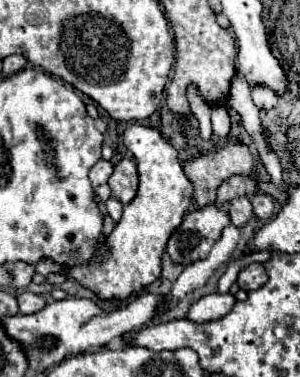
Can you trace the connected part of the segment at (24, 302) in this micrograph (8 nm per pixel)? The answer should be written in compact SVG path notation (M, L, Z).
M22 292L18 296L18 306L20 306L22 314L34 314L46 306L46 298L32 294L32 292Z

